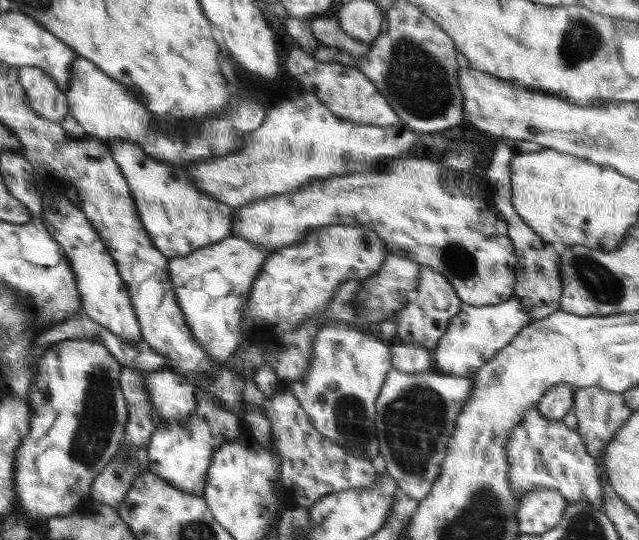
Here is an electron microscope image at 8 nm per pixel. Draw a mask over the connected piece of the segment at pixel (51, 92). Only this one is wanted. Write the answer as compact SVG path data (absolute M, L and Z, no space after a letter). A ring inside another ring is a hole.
M20 67L18 82L26 93L28 106L43 119L59 122L68 115L66 93L57 87L49 73L38 67Z

